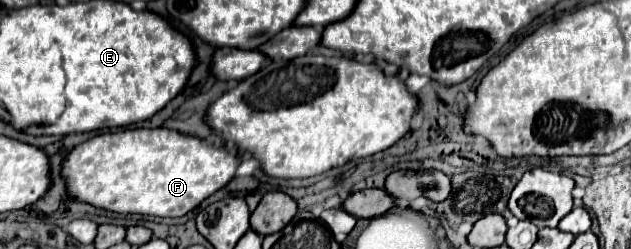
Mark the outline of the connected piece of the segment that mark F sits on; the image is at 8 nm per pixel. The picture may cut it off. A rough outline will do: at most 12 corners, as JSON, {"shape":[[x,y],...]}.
{"shape":[[169,129],[73,147],[71,199],[183,217],[233,179],[237,153]]}

